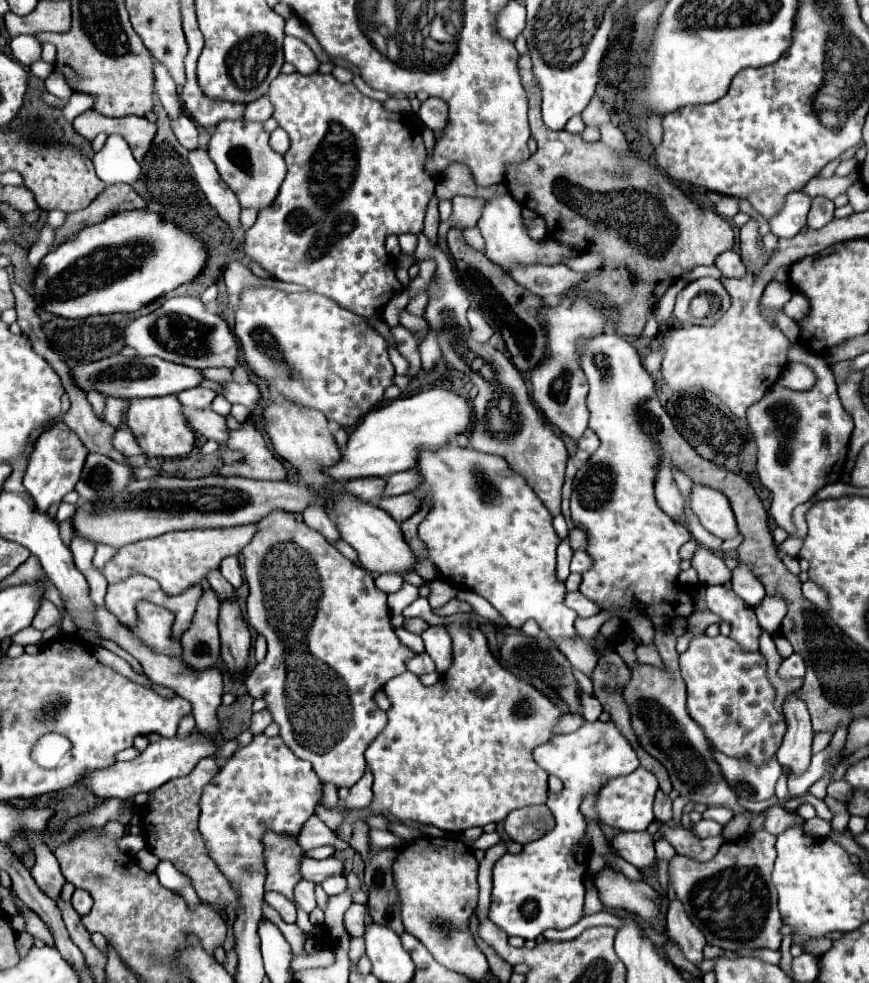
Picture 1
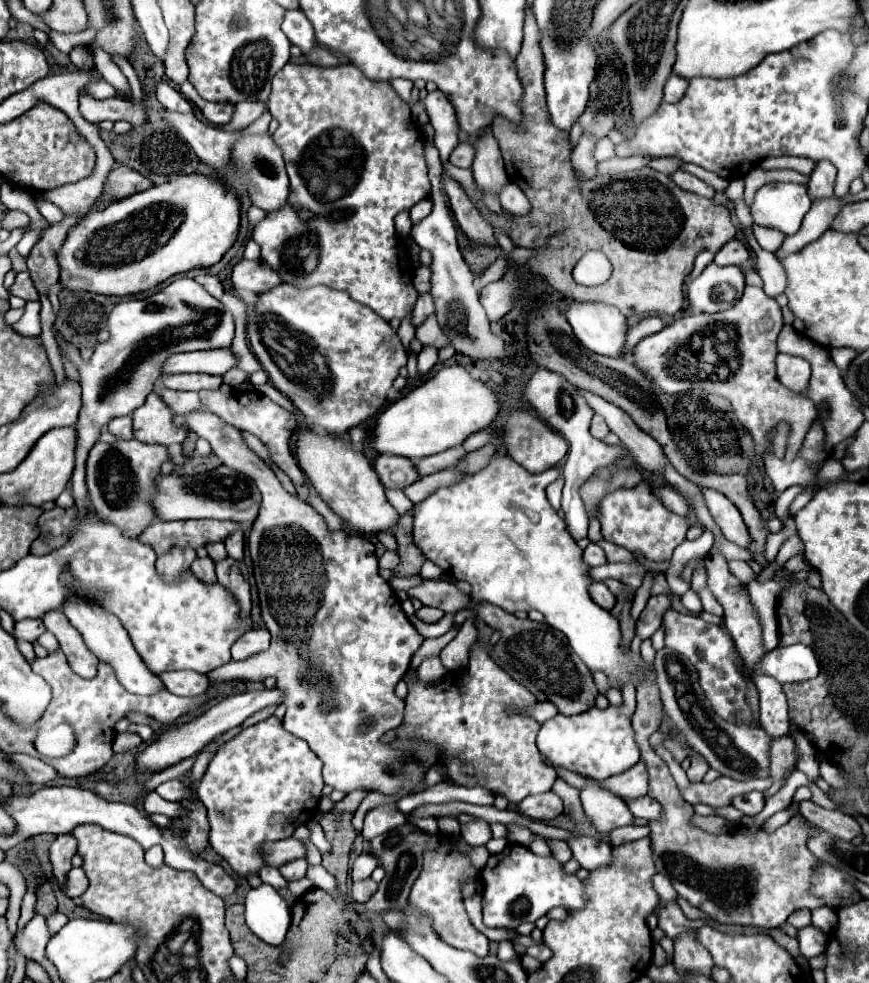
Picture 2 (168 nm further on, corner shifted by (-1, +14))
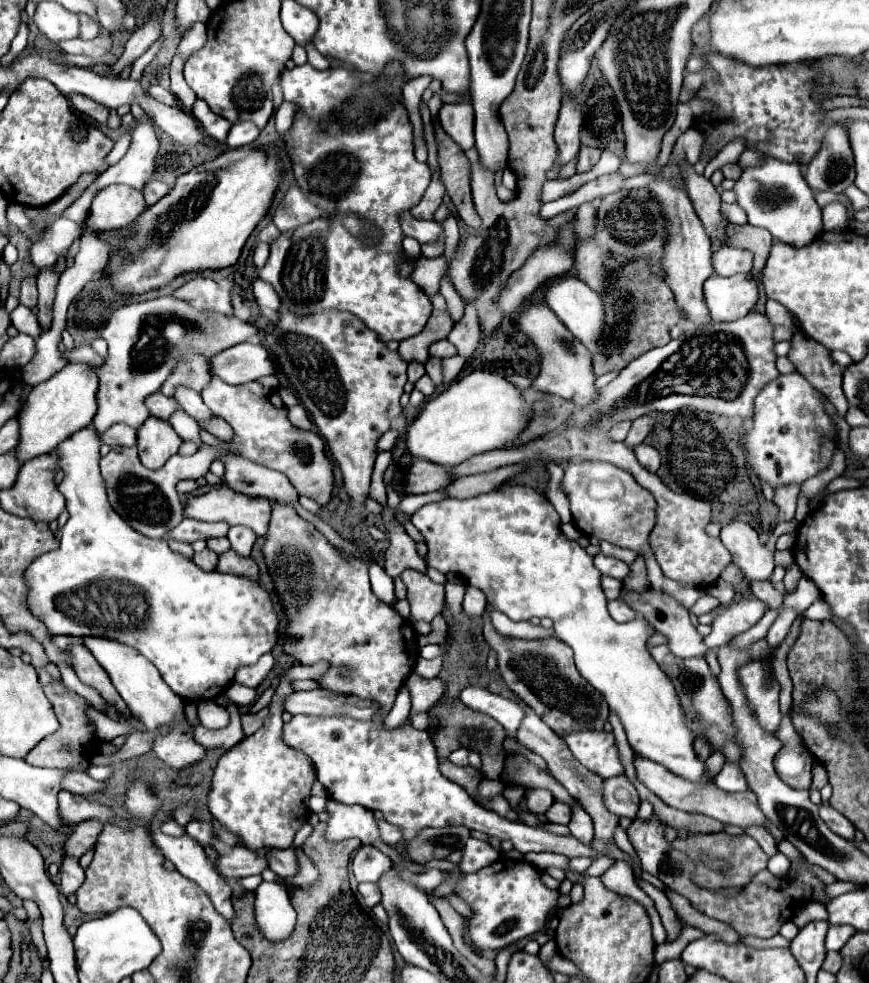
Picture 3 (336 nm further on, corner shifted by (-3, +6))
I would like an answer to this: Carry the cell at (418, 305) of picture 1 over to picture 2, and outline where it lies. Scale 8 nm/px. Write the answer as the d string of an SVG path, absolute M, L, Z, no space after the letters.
M421 294L415 308L413 308L413 316L411 316L411 324L417 328L425 322L427 316L431 316L435 310L435 304L433 304L433 296L431 294Z

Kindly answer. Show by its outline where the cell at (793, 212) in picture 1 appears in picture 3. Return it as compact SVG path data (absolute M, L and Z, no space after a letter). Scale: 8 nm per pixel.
M765 156L763 166L743 170L735 184L735 194L737 204L749 218L749 224L769 230L773 240L801 248L811 244L821 234L821 208L817 206L813 190L807 186L801 166L797 164L787 164Z

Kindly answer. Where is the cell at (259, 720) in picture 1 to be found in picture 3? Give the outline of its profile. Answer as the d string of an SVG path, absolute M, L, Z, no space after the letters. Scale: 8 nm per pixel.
M263 708L263 710L259 710L257 714L243 714L243 716L241 716L245 736L253 734L255 730L259 730L259 728L263 726L263 722L265 722L265 718L267 718L267 712L269 712L269 708Z

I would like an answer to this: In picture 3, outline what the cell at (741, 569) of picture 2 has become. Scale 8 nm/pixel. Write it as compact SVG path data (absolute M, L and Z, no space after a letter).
M753 580L749 582L749 588L751 592L769 604L769 608L777 608L781 602L783 602L783 594L777 592L777 588L771 584L771 582L759 582L759 580Z

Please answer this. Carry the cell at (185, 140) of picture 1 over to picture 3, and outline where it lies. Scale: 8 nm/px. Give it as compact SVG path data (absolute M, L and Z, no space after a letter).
M153 84L153 86L149 88L149 94L151 94L155 100L159 100L159 102L163 102L163 104L167 104L167 106L177 106L177 98L175 98L169 90L161 88L159 84Z

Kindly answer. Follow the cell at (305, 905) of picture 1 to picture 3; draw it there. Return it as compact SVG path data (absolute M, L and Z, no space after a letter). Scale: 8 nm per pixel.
M295 848L287 850L271 850L269 854L269 868L279 876L279 878L291 878L299 872L299 860L295 854Z

